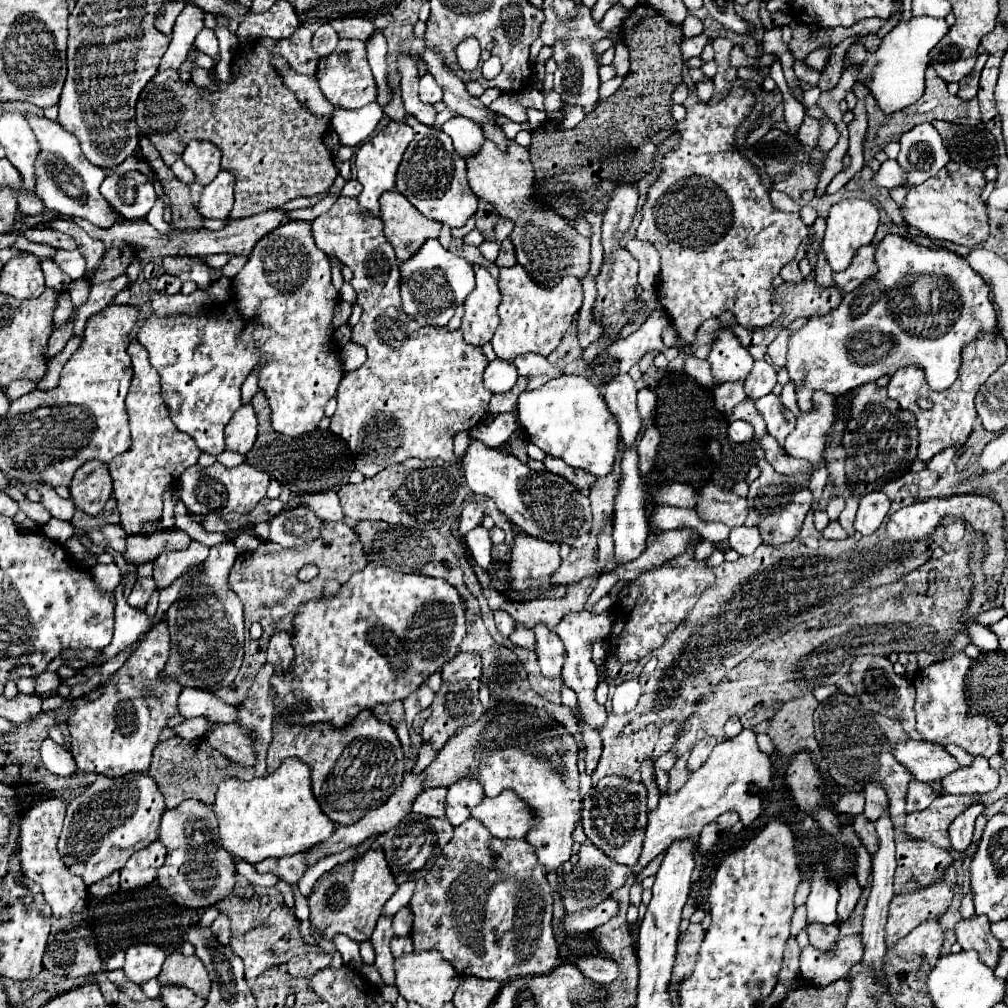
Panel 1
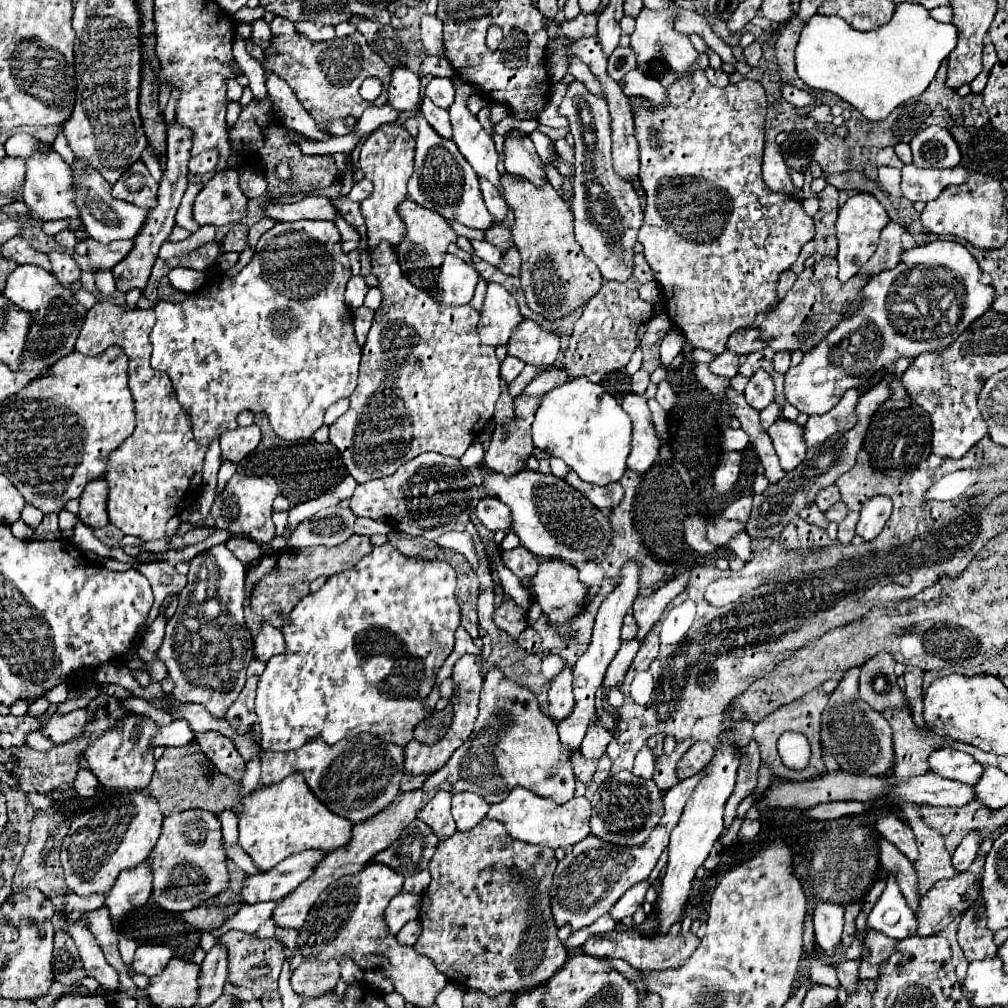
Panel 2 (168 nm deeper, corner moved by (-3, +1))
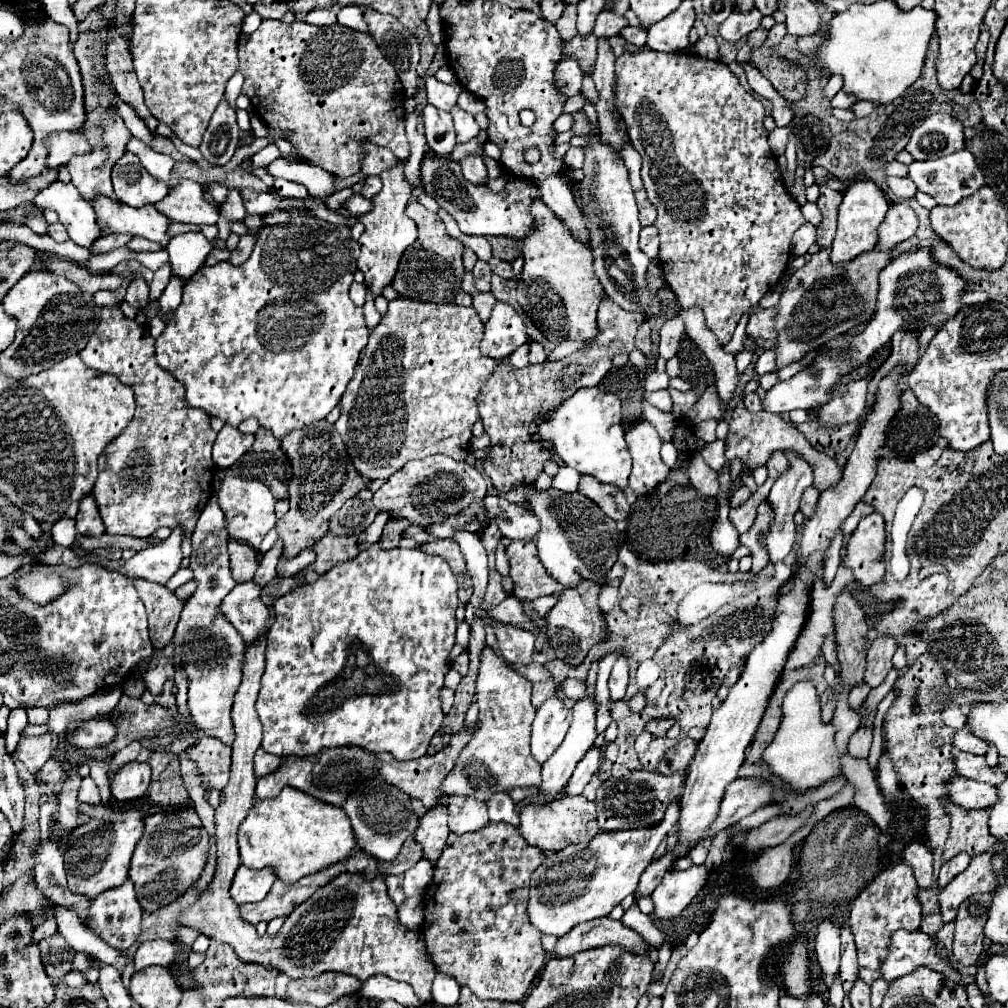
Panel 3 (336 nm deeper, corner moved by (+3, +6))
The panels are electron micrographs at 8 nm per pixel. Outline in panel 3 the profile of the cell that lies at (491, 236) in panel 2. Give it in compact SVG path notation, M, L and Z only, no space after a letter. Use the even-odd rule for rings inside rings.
M493 236L493 238L487 238L487 240L493 246L495 258L501 258L501 260L507 260L507 262L513 262L517 258L517 240L501 238L501 236Z

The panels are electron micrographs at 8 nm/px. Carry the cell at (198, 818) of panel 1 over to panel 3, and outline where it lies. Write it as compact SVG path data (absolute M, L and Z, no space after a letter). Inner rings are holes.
M181 808L149 816L145 820L145 834L135 848L129 870L129 878L135 884L141 908L145 912L155 912L183 896L199 880L205 870L207 856L209 836L195 810Z

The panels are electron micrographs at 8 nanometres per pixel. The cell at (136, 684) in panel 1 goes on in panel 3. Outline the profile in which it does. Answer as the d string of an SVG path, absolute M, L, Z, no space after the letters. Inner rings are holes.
M129 762L111 778L111 790L117 800L133 800L145 796L151 782L151 770L147 762Z

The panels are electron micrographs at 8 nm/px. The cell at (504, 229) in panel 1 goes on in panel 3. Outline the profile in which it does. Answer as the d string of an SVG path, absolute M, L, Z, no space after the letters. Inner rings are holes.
M467 156L461 160L461 166L463 166L463 176L469 182L473 182L475 186L487 186L489 178L487 178L487 168L481 156Z

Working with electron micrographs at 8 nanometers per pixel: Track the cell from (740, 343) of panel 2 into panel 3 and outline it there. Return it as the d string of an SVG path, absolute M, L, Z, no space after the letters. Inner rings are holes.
M775 308L767 310L757 310L751 314L747 322L747 336L753 340L773 340L775 338L775 328L773 328L773 312Z

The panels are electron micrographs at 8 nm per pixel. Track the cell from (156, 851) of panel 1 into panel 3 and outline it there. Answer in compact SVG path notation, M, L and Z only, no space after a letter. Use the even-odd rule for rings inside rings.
M129 878L117 886L105 890L91 902L89 926L113 948L127 950L141 930L141 906L135 896L135 886Z

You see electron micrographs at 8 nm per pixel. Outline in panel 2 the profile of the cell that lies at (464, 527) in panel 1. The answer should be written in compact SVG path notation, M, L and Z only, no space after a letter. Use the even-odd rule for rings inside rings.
M483 497L477 505L477 517L479 521L487 527L487 529L501 529L501 531L507 531L511 529L511 511L509 507L505 507L497 497Z

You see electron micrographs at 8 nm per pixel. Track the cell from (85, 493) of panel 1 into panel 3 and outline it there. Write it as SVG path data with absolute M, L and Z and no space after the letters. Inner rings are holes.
M87 494L79 502L79 512L75 516L77 532L85 536L101 536L105 532L105 526L101 522L101 516L97 514L97 504L93 502L93 494Z

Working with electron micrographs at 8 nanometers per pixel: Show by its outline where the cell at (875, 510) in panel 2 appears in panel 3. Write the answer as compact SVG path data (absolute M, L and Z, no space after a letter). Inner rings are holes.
M879 512L861 518L857 530L849 538L847 556L843 566L853 570L853 576L861 586L871 586L883 580L885 564L881 560L885 544L885 522Z

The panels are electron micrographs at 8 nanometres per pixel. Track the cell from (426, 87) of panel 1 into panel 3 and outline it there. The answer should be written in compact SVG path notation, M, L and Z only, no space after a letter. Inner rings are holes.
M431 76L425 82L425 90L427 90L429 104L433 104L439 110L447 110L449 112L457 104L457 96L461 94L463 88L459 84L439 82L435 76Z

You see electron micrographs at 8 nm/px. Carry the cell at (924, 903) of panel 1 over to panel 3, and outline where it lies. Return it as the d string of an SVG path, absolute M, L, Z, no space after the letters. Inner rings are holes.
M995 848L989 852L983 852L971 860L967 870L957 874L949 886L939 890L939 908L941 908L941 918L943 922L951 922L957 914L957 908L963 900L971 898L977 892L991 892L995 890L995 874L991 868L989 858L993 856Z

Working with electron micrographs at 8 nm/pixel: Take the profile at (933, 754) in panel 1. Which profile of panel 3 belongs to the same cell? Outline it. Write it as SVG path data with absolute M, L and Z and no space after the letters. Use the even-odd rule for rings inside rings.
M959 752L957 758L953 758L955 764L955 772L959 776L965 776L969 780L977 780L977 782L987 782L987 784L999 784L1005 778L1005 772L1001 772L999 768L989 768L985 762L985 756L975 756L975 754L967 754L967 752Z

